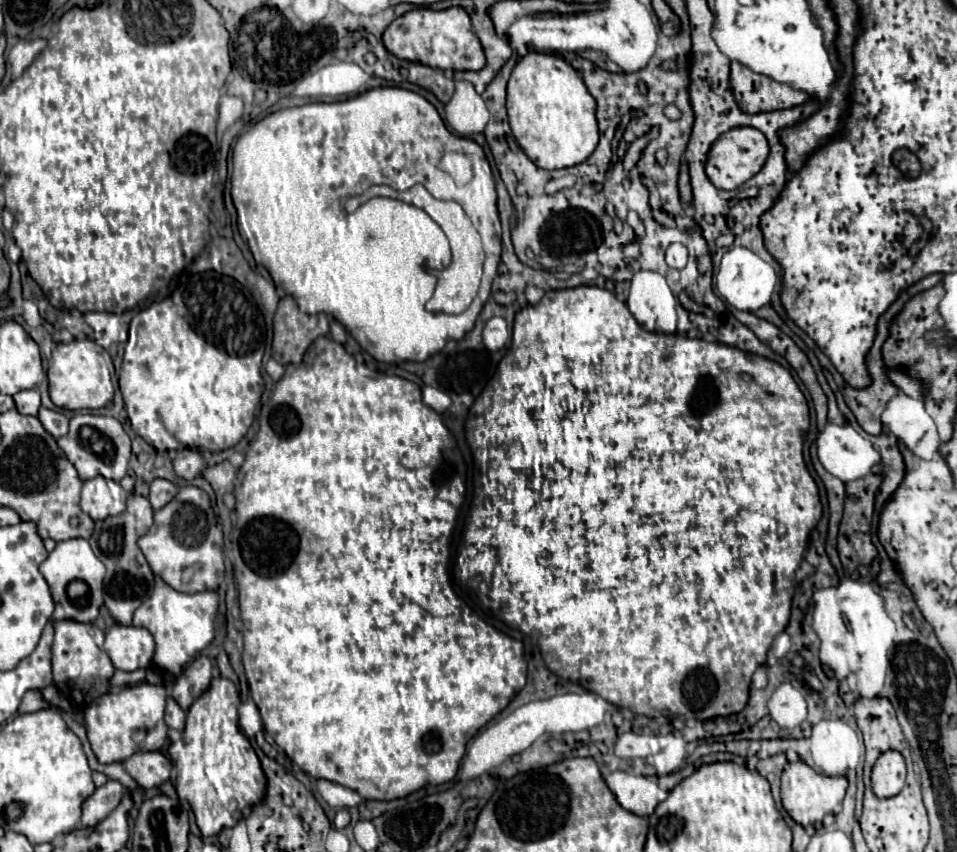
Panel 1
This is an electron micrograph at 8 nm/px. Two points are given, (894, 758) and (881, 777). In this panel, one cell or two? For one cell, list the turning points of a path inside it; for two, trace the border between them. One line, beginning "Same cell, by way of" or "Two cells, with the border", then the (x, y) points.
Same cell, by way of (884, 762)

